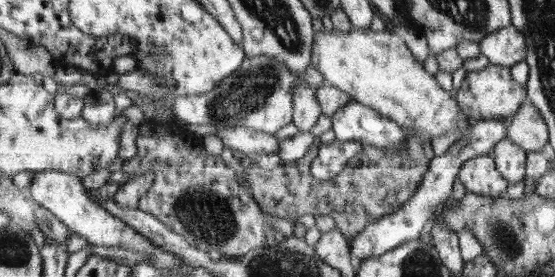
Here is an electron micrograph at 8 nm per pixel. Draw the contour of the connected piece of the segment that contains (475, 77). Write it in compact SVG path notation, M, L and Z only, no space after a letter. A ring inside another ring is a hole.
M490 64L480 71L466 72L455 94L460 112L471 118L472 122L508 118L523 107L526 98L526 86L510 78L508 67Z

